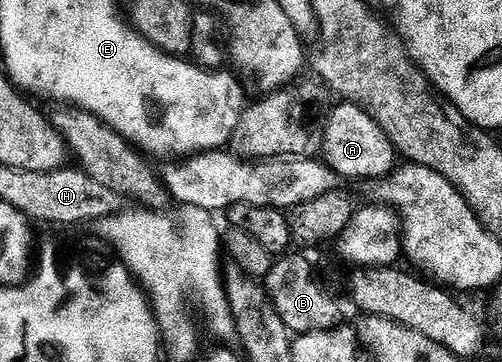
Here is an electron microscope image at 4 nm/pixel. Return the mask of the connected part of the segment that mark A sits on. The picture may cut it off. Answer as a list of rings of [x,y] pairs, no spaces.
[[[343,101],[332,111],[322,154],[336,176],[347,179],[379,179],[390,176],[397,166],[397,148],[375,116],[358,102]]]

